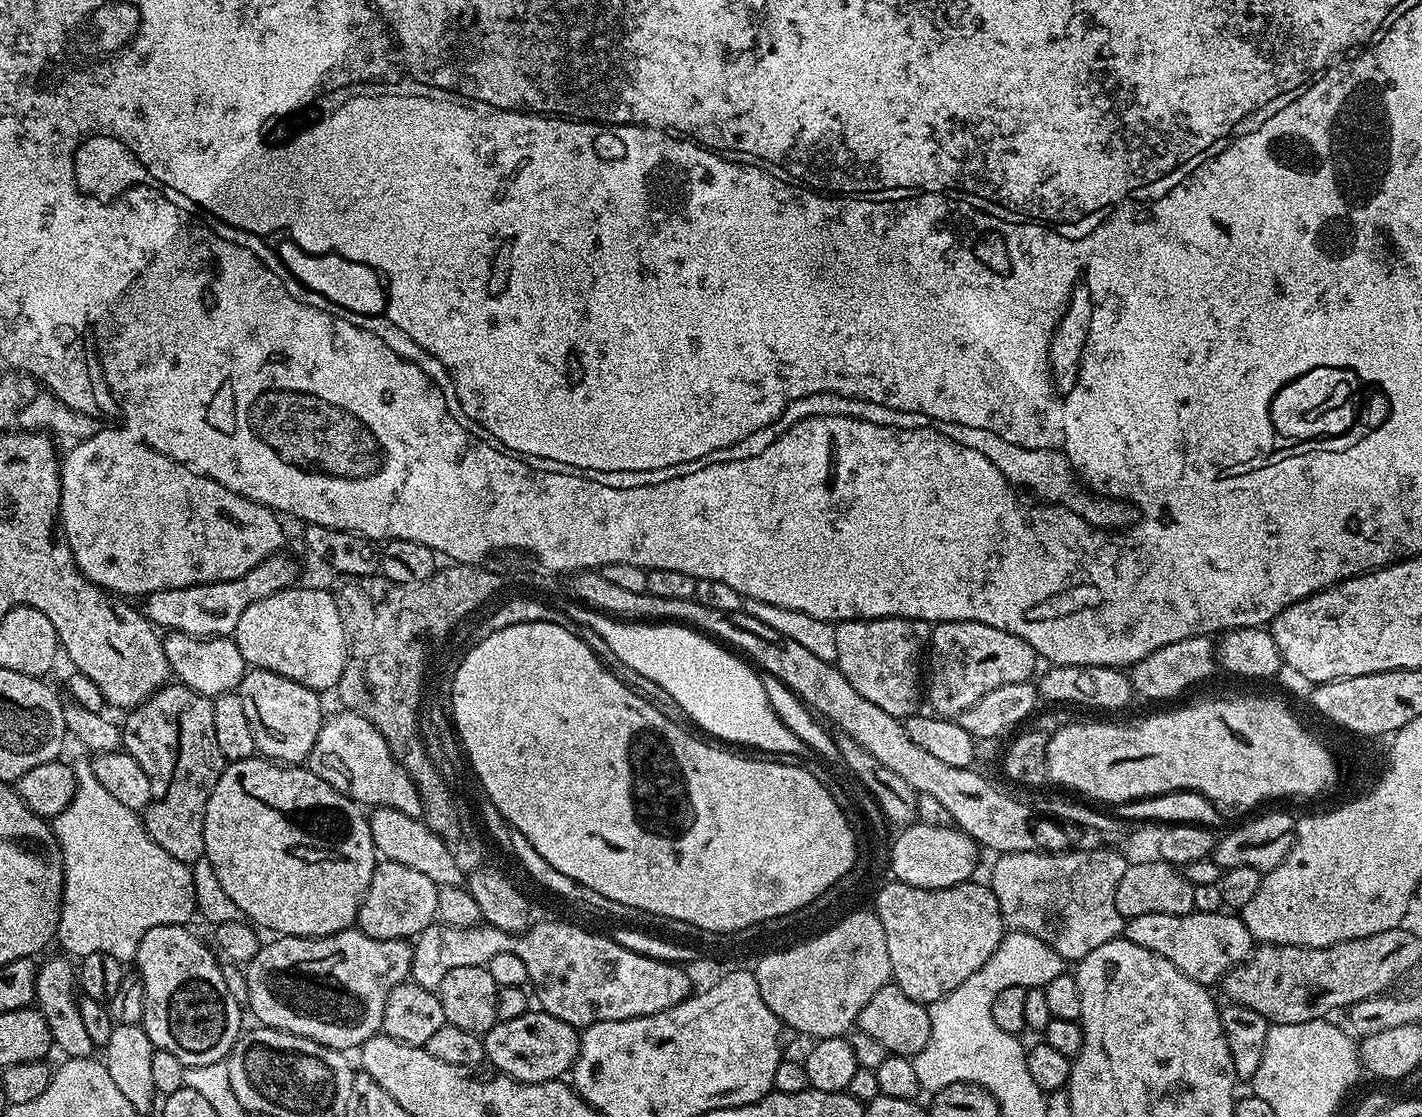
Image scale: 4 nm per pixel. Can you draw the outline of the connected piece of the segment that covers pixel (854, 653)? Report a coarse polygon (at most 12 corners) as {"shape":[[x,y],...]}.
{"shape":[[927,620],[836,624],[835,665],[897,718],[917,715]]}

